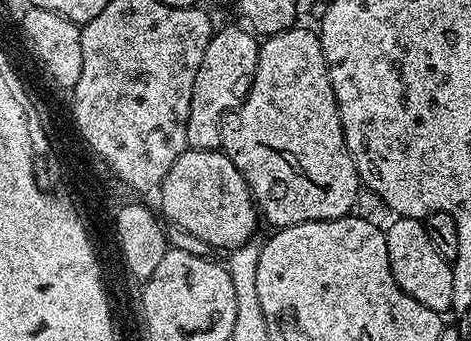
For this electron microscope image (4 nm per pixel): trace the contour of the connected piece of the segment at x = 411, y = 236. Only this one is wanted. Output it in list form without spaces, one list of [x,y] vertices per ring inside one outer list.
[[[397,216],[392,220],[394,222],[385,230],[385,243],[395,284],[399,284],[399,288],[407,292],[411,300],[419,300],[423,308],[431,308],[431,312],[442,316],[448,315],[447,312],[453,310],[455,296],[455,280],[450,259],[439,256],[437,249],[431,245],[422,219]]]

